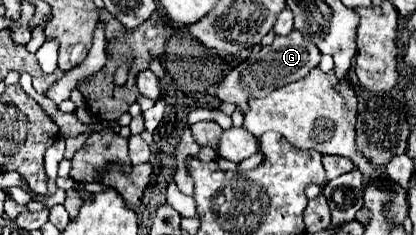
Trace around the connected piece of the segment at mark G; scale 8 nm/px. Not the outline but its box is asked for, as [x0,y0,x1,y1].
[217,29,321,111]

